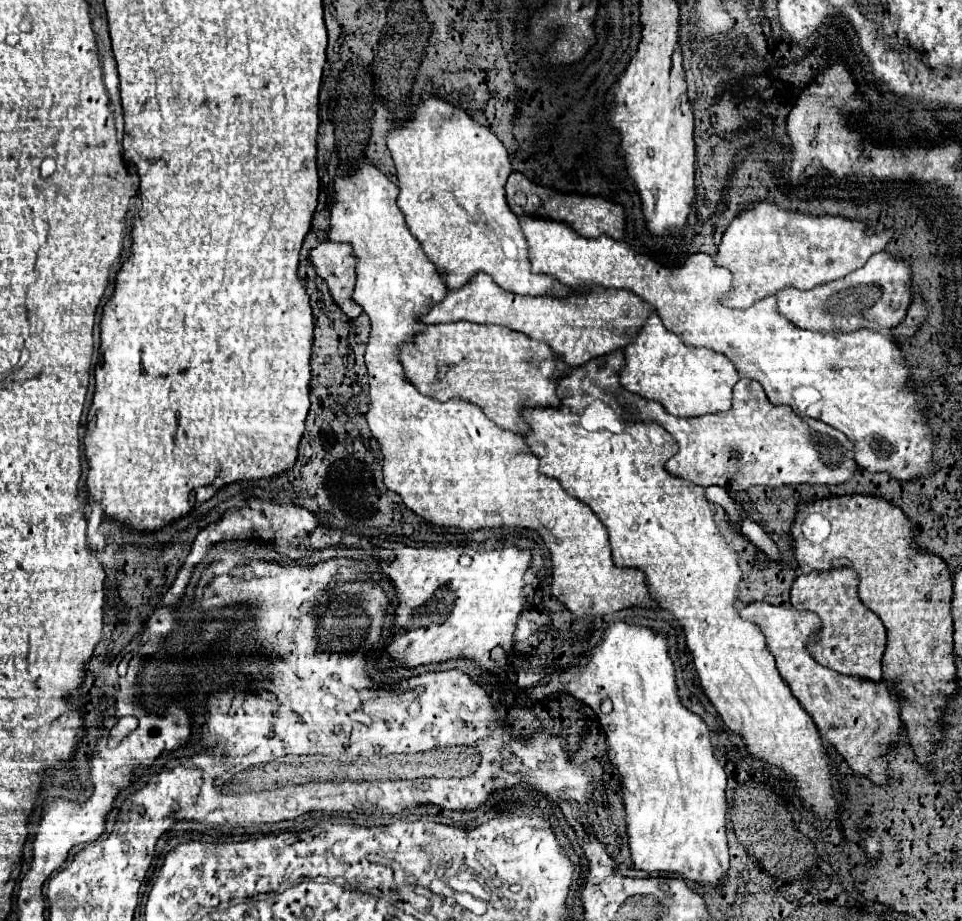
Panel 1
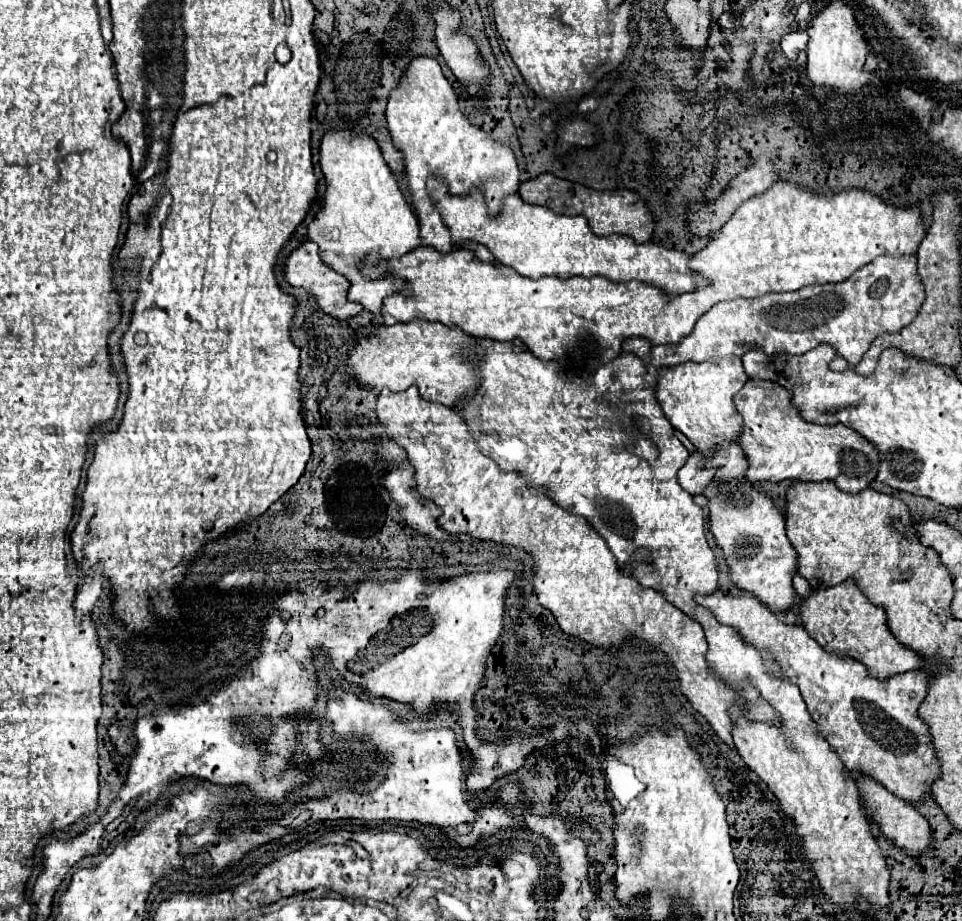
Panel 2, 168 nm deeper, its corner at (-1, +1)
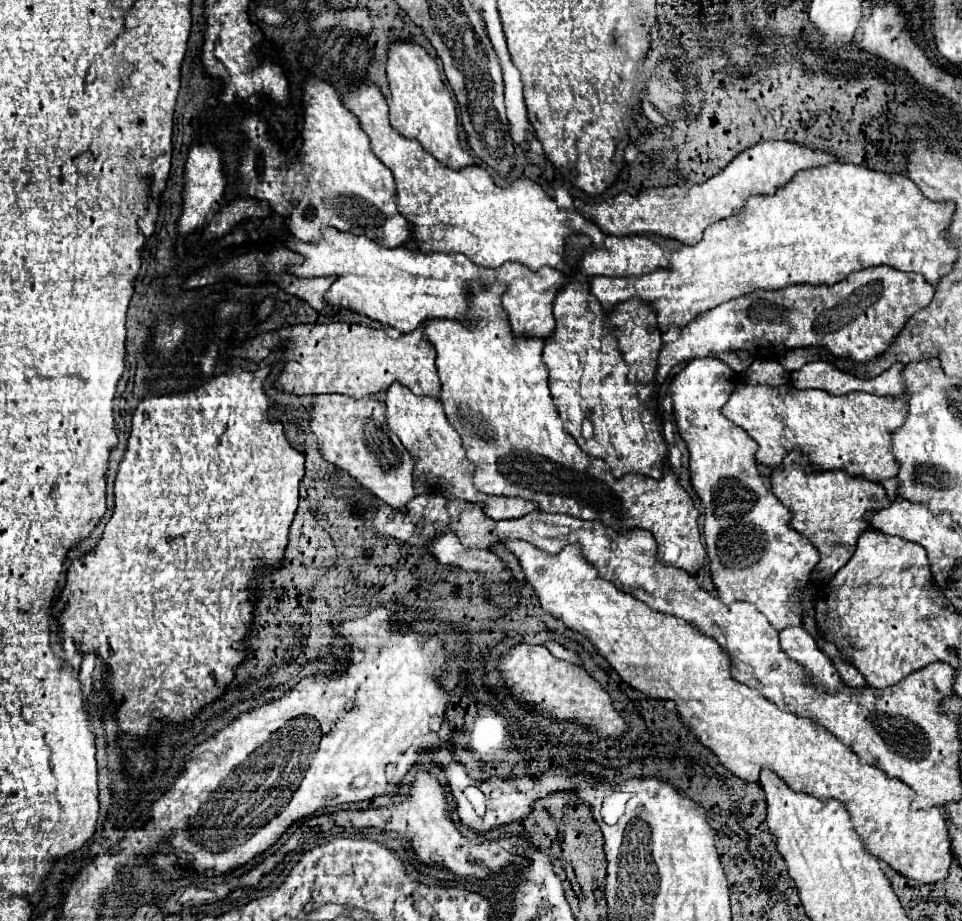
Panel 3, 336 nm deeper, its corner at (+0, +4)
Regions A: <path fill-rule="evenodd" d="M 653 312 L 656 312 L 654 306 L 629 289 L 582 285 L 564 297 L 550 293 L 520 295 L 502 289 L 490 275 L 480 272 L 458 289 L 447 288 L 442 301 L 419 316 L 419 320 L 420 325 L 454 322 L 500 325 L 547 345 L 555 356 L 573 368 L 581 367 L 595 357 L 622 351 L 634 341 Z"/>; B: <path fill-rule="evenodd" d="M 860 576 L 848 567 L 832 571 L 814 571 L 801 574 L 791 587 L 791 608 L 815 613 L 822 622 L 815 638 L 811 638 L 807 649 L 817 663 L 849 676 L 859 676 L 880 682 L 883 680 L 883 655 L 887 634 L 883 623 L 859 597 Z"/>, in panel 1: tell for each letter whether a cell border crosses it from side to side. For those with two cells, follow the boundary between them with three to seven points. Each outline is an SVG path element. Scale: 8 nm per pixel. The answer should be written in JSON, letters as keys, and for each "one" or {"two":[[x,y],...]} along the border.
{"A":"one","B":"one"}

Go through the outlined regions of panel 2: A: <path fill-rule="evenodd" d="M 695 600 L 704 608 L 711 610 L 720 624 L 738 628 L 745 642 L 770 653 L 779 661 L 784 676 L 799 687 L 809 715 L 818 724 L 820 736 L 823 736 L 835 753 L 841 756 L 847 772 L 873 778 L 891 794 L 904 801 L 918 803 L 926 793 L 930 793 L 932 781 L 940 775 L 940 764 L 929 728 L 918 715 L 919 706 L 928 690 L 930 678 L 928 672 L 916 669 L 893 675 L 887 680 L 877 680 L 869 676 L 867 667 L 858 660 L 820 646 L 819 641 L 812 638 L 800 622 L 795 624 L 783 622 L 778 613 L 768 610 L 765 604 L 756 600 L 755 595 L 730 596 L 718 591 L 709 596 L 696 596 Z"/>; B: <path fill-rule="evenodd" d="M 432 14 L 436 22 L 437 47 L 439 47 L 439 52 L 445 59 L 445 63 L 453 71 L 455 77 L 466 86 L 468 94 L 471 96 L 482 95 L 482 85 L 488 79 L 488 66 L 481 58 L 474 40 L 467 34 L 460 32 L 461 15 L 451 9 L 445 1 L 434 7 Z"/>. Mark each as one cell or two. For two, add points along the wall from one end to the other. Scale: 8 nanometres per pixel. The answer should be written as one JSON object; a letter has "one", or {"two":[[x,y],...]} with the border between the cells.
{"A":"one","B":"one"}

